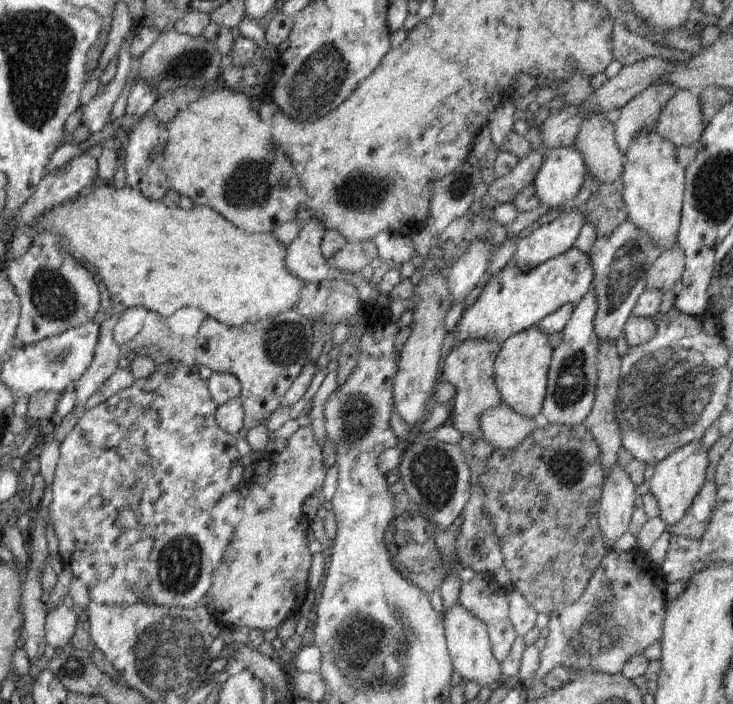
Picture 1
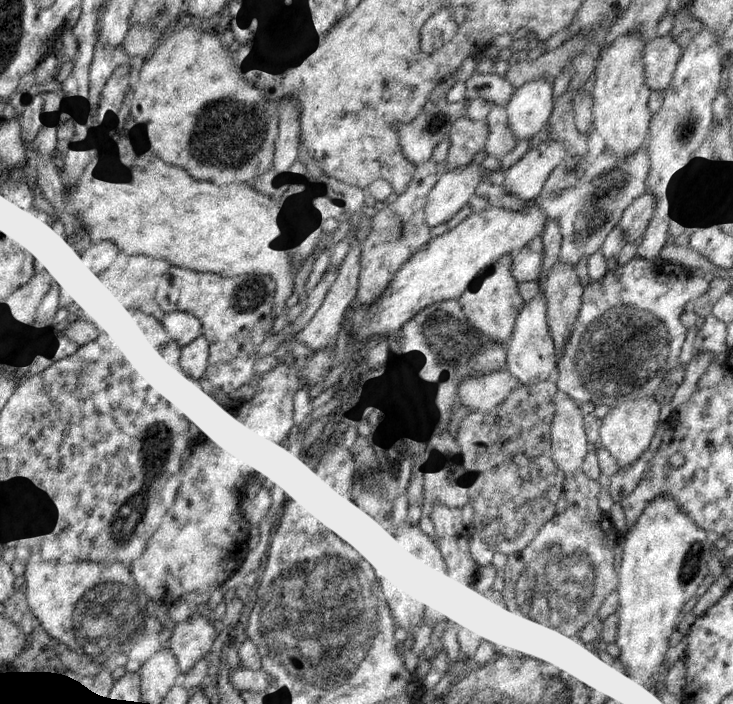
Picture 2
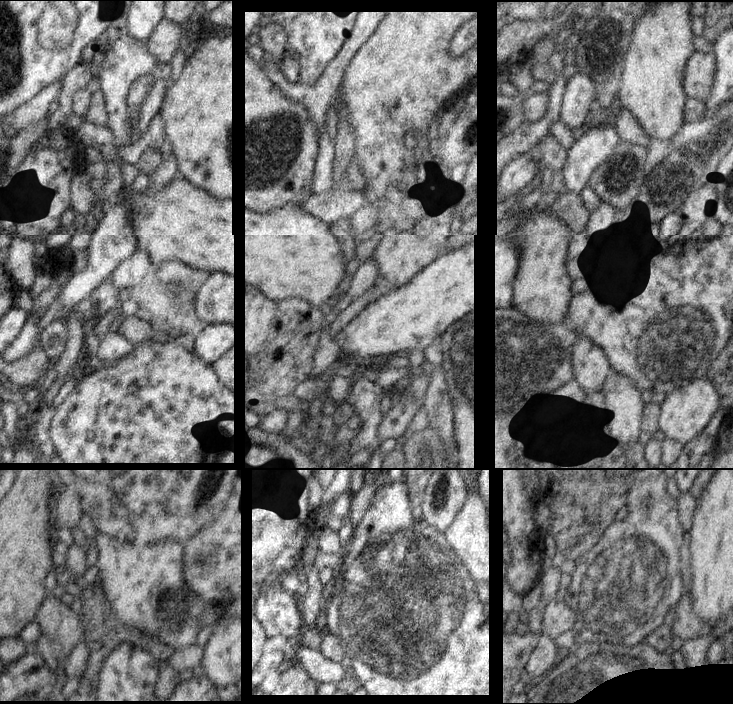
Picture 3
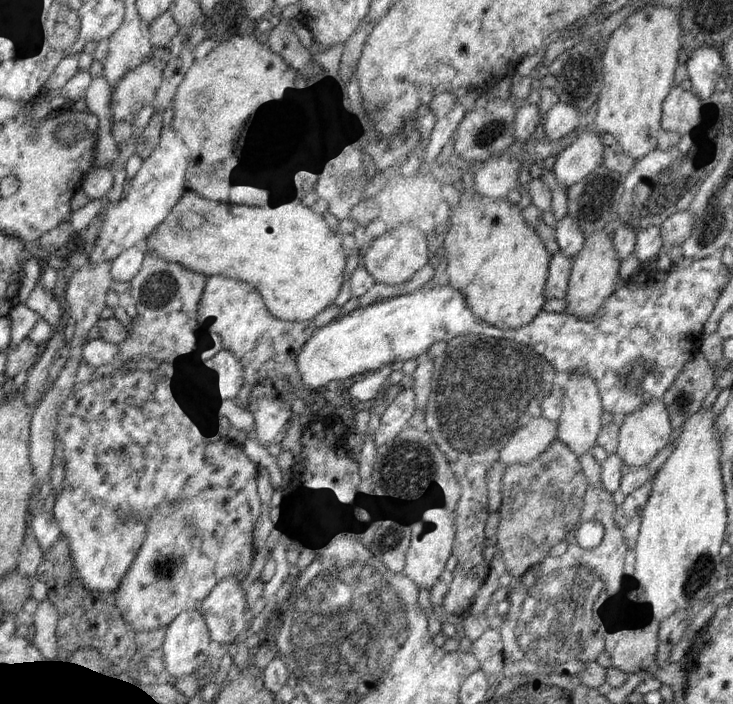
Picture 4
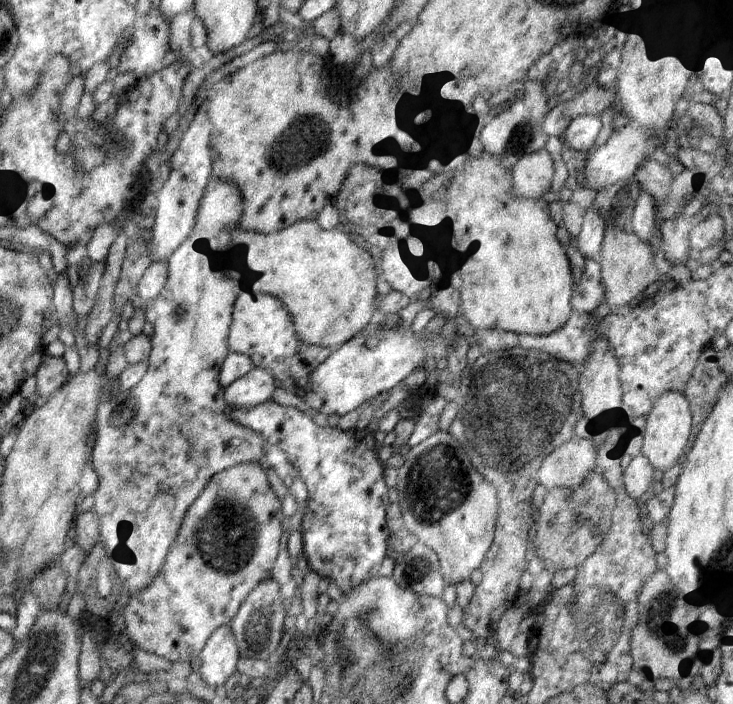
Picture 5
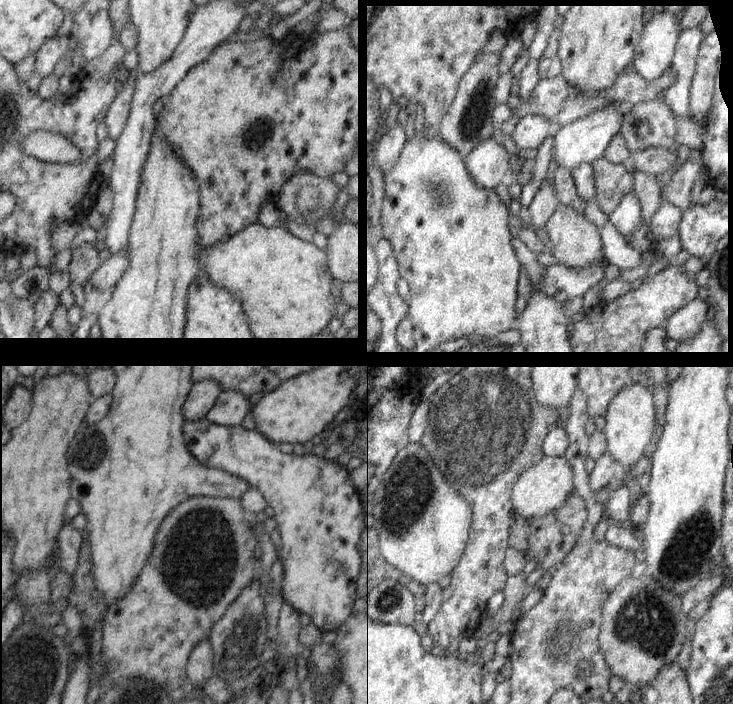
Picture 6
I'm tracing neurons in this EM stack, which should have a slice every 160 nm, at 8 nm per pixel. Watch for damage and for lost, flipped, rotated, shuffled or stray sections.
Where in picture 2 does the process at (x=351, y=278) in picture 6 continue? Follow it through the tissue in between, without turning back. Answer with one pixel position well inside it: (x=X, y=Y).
(x=398, y=232)

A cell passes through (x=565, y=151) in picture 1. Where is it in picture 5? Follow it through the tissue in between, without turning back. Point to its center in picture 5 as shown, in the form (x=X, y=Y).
(x=582, y=134)

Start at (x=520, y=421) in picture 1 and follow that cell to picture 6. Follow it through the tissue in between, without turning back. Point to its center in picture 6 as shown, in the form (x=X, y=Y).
(x=544, y=489)

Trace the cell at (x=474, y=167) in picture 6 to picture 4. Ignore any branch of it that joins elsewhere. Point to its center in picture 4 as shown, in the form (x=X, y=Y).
(x=499, y=176)

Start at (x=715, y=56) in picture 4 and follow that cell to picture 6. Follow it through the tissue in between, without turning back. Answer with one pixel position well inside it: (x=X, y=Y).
(x=654, y=53)

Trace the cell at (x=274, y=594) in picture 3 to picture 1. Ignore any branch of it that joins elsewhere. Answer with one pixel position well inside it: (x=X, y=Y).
(x=242, y=698)

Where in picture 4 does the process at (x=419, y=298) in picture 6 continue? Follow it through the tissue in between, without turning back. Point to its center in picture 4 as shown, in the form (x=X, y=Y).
(x=499, y=263)

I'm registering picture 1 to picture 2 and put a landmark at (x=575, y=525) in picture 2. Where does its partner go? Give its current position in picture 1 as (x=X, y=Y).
(x=620, y=568)

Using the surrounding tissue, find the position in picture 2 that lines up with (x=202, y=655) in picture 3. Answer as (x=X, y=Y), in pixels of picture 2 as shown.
(x=129, y=657)

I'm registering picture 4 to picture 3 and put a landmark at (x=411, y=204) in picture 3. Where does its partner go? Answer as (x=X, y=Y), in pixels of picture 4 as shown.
(x=402, y=211)

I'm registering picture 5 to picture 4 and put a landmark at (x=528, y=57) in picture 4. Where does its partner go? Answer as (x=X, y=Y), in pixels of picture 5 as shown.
(x=546, y=73)

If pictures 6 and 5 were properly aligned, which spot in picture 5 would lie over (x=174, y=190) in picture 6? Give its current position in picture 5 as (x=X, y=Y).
(x=230, y=186)

